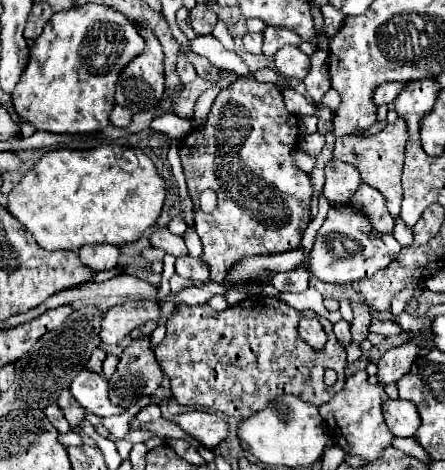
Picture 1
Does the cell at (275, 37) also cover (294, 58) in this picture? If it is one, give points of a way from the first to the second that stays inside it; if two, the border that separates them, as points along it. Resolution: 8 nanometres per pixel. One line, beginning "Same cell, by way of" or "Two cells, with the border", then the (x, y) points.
Two cells, with the border (273, 57), (283, 46), (293, 45), (299, 47)

